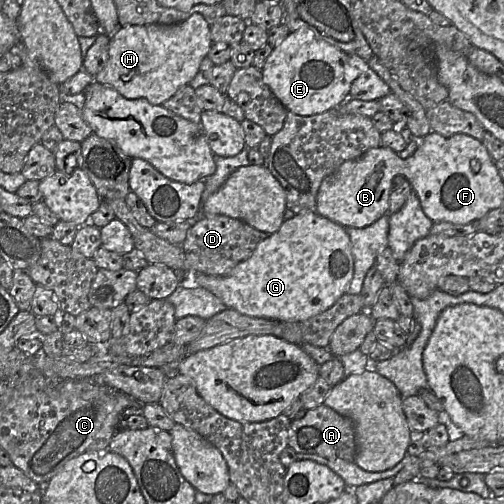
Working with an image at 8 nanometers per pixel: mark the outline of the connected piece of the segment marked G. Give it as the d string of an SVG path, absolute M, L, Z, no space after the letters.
M317 212L296 214L285 220L280 229L260 242L253 253L224 275L196 273L200 288L219 298L227 309L243 315L281 321L301 321L330 308L347 293L354 274L351 242L345 227Z

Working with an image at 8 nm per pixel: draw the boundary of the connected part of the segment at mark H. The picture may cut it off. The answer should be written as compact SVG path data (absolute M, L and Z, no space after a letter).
M200 14L176 24L119 26L110 35L107 64L94 80L114 88L126 99L145 99L152 105L162 105L195 77L212 43L210 25Z

